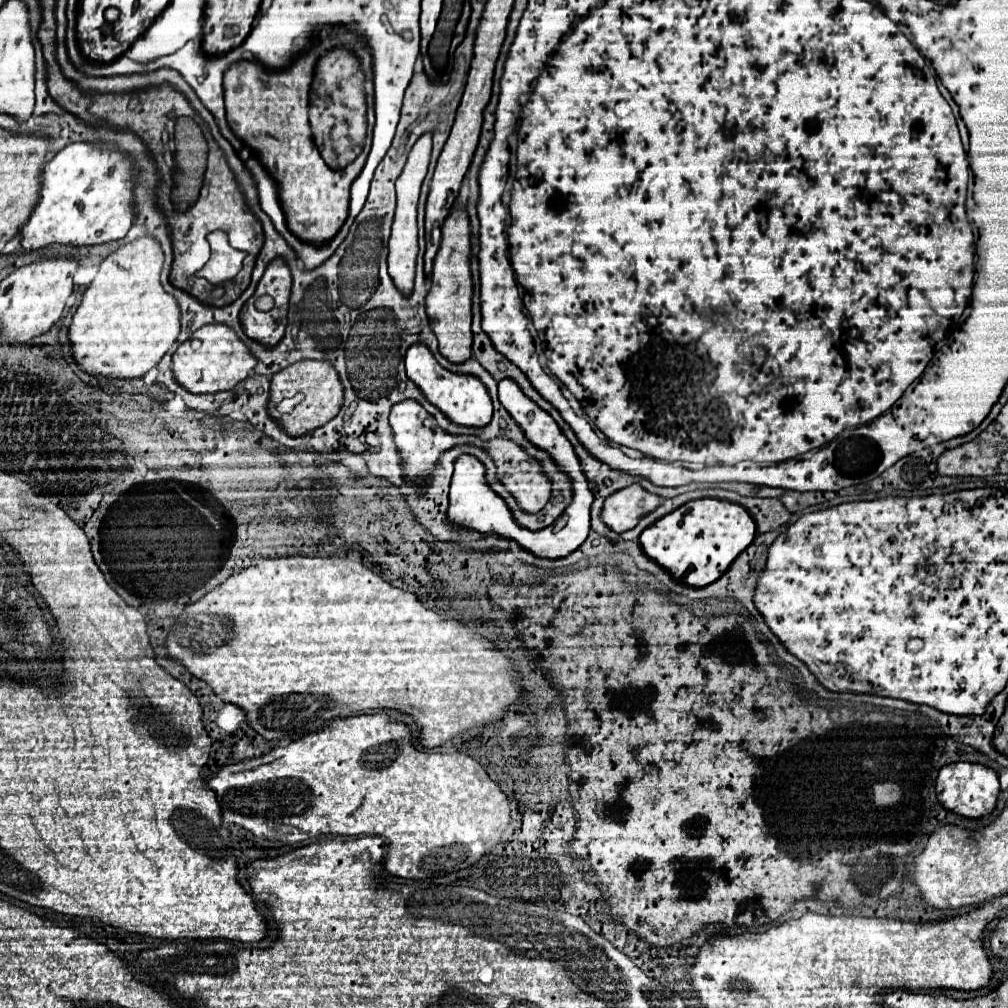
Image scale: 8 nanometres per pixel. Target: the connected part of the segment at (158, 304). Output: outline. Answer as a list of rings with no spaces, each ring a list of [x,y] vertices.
[[[144,235],[108,255],[68,327],[72,357],[80,369],[98,379],[144,377],[166,355],[180,333],[180,309],[160,285],[164,253],[156,239]]]

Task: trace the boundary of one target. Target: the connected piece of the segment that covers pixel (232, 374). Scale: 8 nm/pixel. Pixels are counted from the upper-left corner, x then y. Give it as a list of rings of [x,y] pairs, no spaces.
[[[204,325],[172,353],[172,373],[176,383],[194,395],[228,391],[244,381],[254,365],[254,355],[228,325]]]

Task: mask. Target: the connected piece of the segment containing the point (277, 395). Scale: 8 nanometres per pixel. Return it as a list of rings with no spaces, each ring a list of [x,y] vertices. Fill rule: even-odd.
[[[298,361],[294,365],[288,365],[284,371],[276,373],[270,379],[270,399],[268,399],[268,415],[282,425],[282,429],[290,435],[290,437],[302,437],[302,435],[310,435],[314,429],[322,427],[324,423],[328,423],[330,419],[334,419],[342,407],[344,401],[344,387],[334,371],[334,367],[328,361]],[[296,393],[304,393],[302,403],[298,403],[292,413],[288,415],[280,415],[276,413],[276,403],[280,403],[286,397],[294,397]]]

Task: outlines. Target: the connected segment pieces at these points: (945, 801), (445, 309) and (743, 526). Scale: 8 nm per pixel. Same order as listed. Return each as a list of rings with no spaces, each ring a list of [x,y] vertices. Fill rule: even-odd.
[[[954,763],[946,765],[940,769],[938,779],[936,779],[936,797],[940,805],[960,817],[968,819],[980,819],[984,815],[990,815],[996,807],[996,799],[1000,793],[1000,781],[998,775],[984,767],[984,765],[974,765],[974,763]]]
[[[452,209],[442,227],[442,243],[434,259],[430,291],[426,295],[426,315],[438,339],[440,353],[450,363],[464,363],[472,357],[472,275],[470,275],[470,225],[464,209]]]
[[[696,499],[644,529],[640,547],[644,555],[664,567],[678,583],[706,587],[722,577],[730,563],[752,543],[754,533],[756,525],[744,507],[720,499]]]

